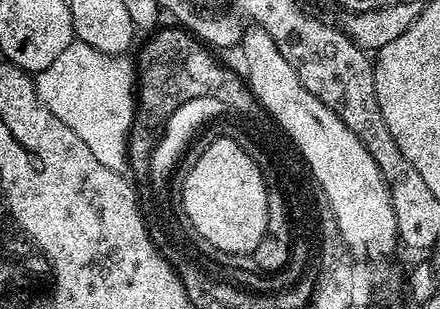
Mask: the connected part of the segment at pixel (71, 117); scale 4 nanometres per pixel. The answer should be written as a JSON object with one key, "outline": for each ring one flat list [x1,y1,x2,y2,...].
{"outline":[[74,42,67,46,67,50,63,50,63,54,59,54,59,58,55,58,55,62,51,62,51,66,47,66,47,70,38,72,35,76,37,93,47,110,51,110,51,114,55,114,55,118,59,118,63,126,71,126,71,130,79,134,79,139,88,146,91,154,95,154,95,159,101,165,107,166,107,170,122,174,130,171,128,134,132,126,135,103,135,64,128,58,125,54,109,55,87,44]]}

